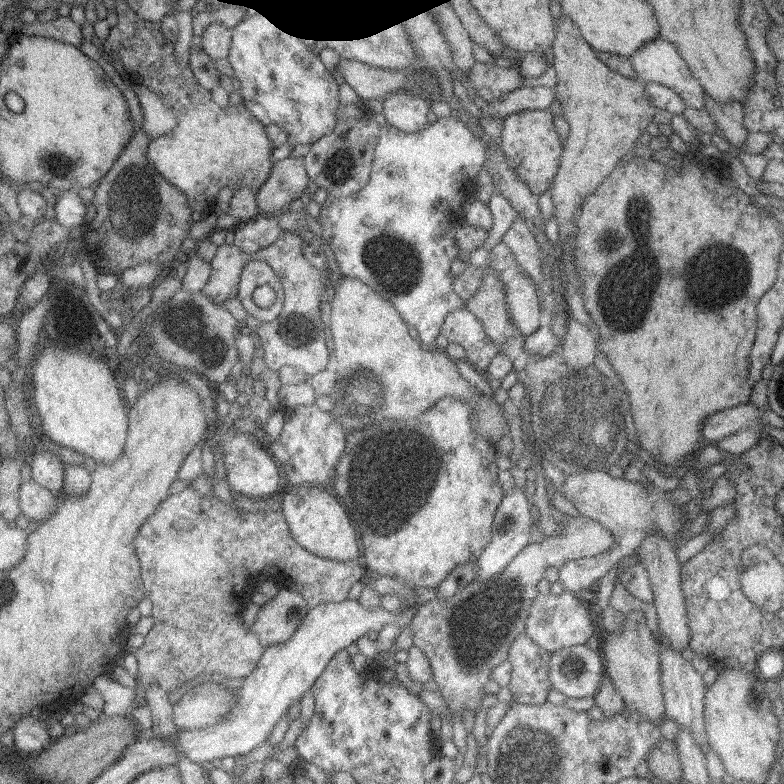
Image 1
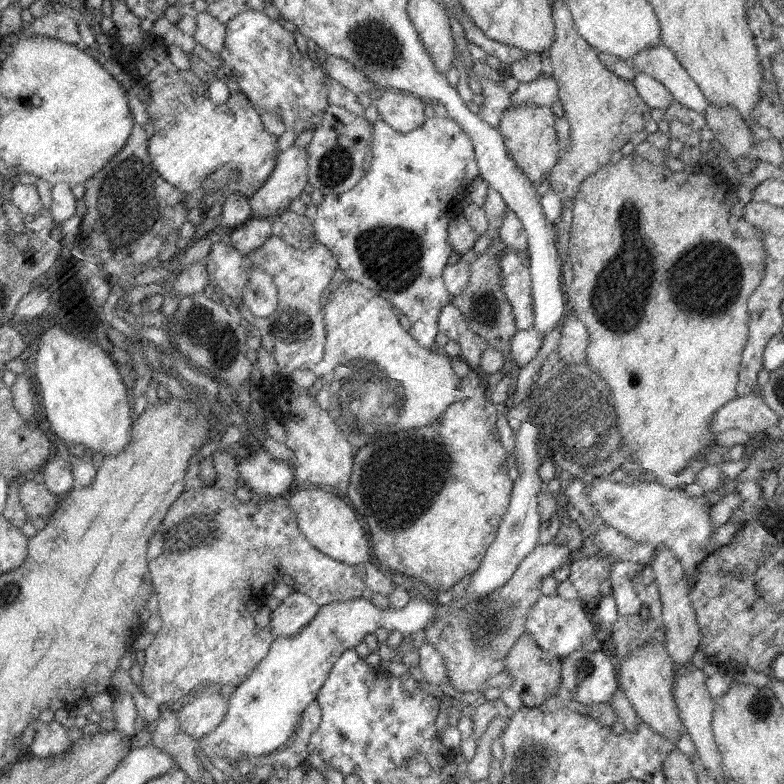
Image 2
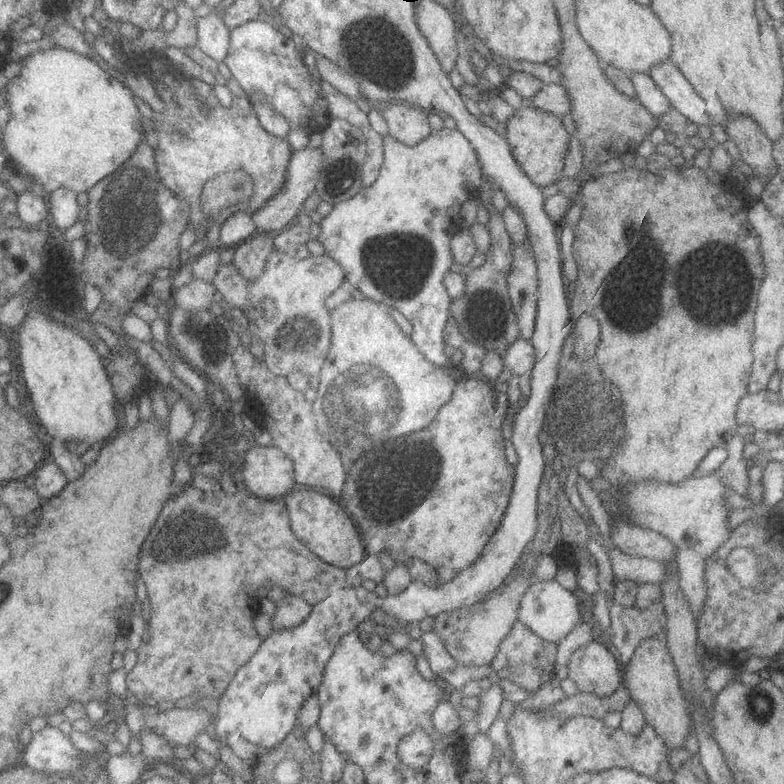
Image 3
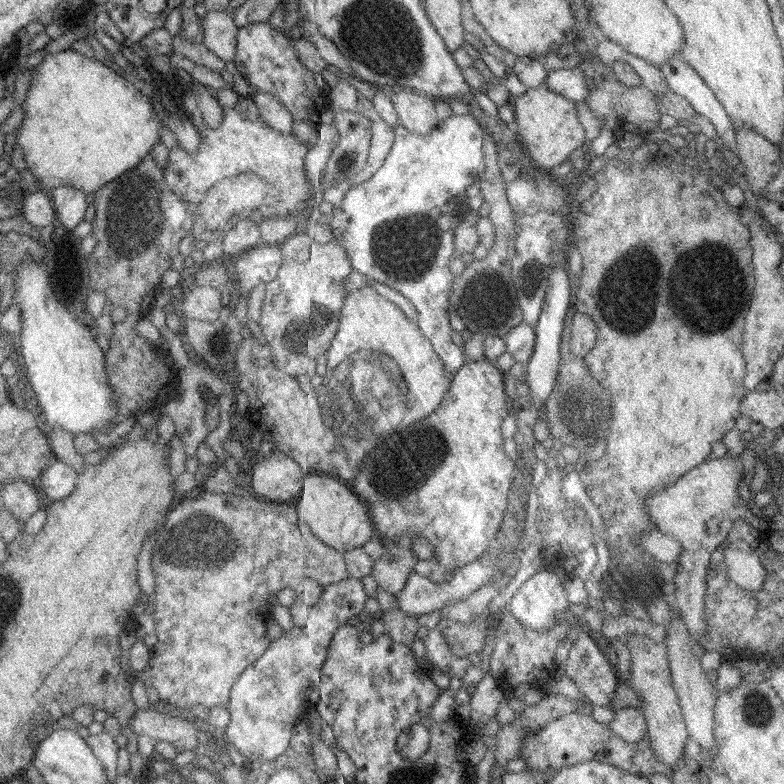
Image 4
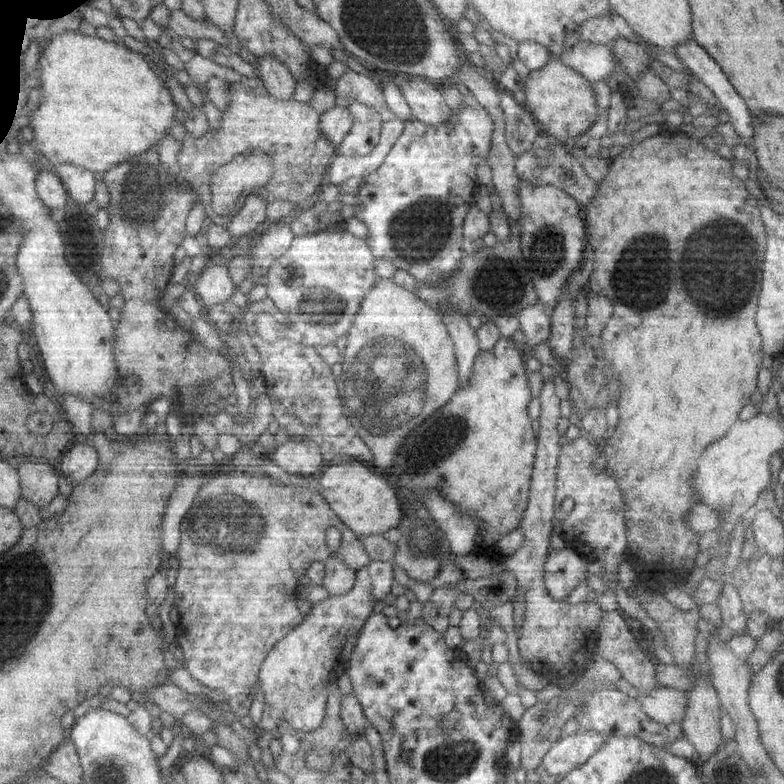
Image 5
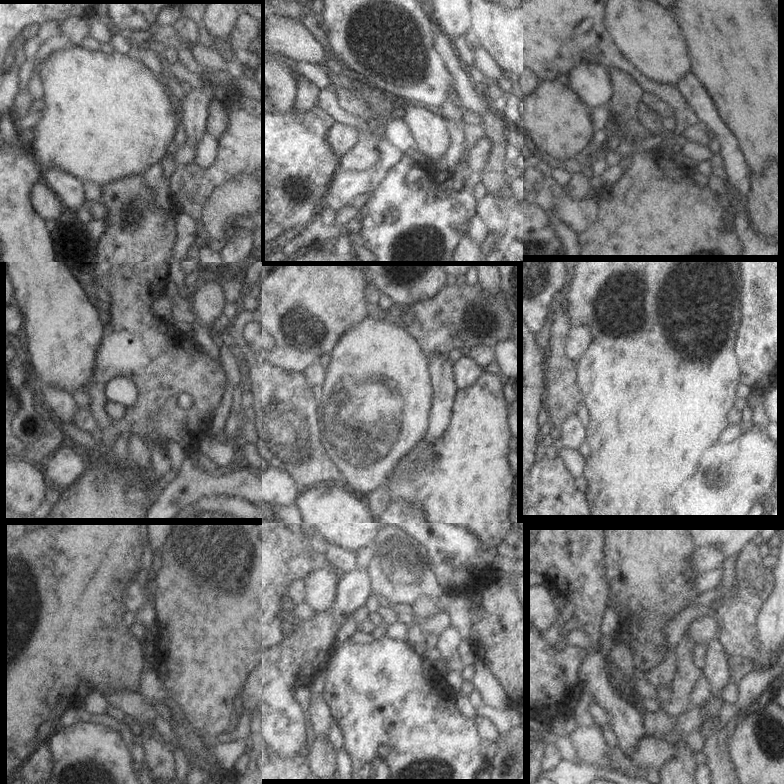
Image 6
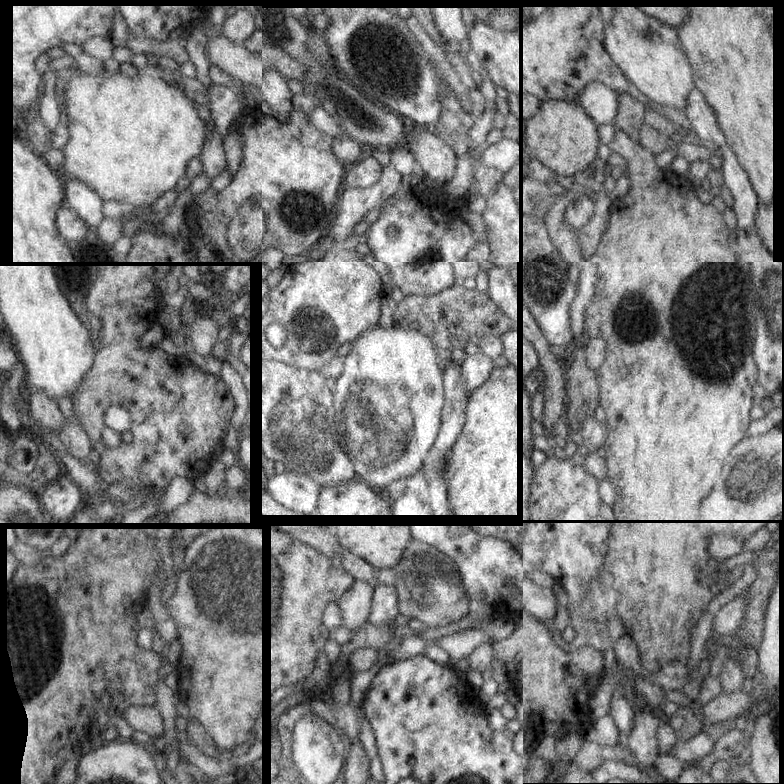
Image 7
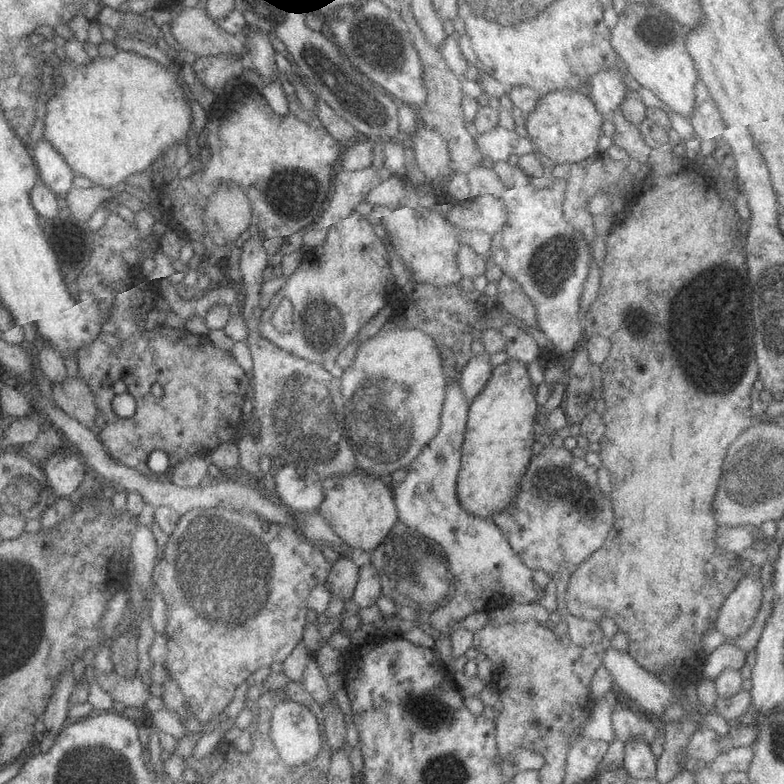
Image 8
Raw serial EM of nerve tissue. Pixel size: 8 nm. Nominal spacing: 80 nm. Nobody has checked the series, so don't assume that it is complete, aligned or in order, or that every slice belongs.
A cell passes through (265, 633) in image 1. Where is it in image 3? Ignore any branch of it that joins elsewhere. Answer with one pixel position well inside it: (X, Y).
(290, 611)

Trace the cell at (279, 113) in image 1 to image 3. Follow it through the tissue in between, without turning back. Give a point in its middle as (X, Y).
(268, 69)

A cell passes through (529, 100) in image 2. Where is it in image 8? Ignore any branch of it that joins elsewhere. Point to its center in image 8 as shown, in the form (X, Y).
(607, 88)

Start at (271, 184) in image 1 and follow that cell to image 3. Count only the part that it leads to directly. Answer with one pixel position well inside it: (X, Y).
(301, 175)

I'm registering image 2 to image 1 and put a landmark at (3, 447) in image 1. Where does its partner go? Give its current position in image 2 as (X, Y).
(10, 450)

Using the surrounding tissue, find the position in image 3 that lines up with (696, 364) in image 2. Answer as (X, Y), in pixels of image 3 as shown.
(708, 361)

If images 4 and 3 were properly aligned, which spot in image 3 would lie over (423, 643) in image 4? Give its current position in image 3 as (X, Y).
(429, 646)

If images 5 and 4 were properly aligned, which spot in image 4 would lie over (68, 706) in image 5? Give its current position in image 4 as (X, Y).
(38, 724)

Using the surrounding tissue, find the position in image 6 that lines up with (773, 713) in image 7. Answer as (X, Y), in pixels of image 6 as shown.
(763, 722)

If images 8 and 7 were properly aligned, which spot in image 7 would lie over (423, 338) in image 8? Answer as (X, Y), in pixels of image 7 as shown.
(419, 342)

